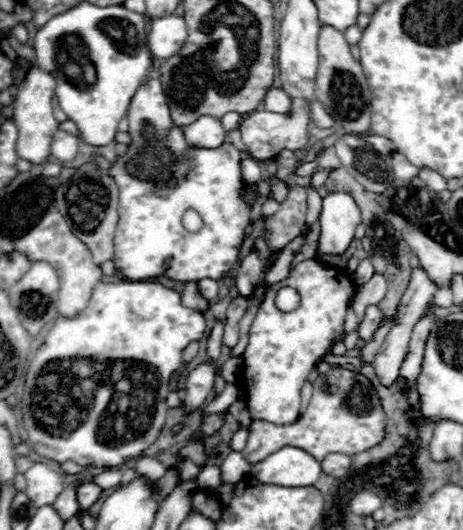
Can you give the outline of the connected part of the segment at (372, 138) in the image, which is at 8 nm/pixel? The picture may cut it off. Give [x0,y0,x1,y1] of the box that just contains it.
[362,133,394,155]

